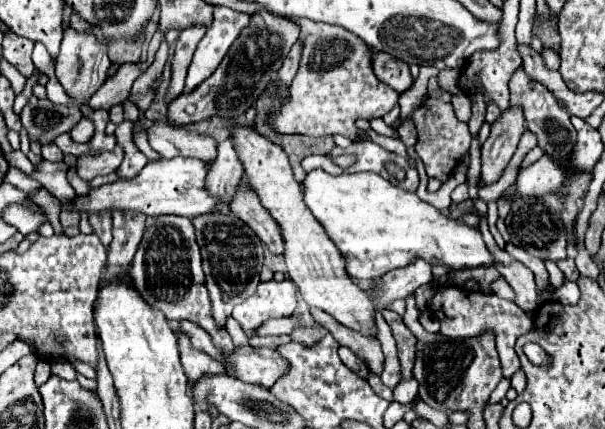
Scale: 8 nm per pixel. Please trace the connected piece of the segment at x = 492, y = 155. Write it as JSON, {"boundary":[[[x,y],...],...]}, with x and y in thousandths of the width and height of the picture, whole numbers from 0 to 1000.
{"boundary":[[[838,249],[821,282],[812,287],[808,324],[795,343],[795,427],[818,427],[845,375],[851,343],[868,305],[861,254]]]}

